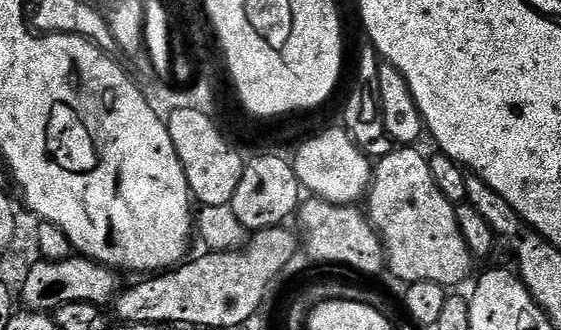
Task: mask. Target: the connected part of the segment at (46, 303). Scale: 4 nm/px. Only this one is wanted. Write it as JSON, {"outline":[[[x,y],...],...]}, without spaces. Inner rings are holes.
{"outline":[[[72,255],[64,261],[41,260],[30,267],[30,275],[26,275],[22,286],[25,310],[33,313],[51,314],[58,307],[66,307],[66,303],[90,303],[107,306],[115,298],[122,282],[119,281],[115,268],[101,265],[83,255]]]}

